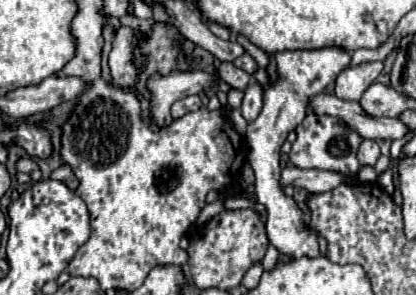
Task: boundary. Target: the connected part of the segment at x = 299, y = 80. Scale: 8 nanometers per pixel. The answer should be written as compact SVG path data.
M325 47L315 51L281 51L281 53L275 53L275 61L277 61L279 77L275 79L273 87L265 89L265 101L259 117L247 123L237 108L231 111L229 119L249 143L249 165L255 171L255 195L257 195L257 201L267 211L265 225L267 225L269 243L289 259L319 257L319 233L305 223L303 211L299 209L293 197L285 195L281 187L279 155L287 135L295 131L297 125L307 115L305 99L313 97L315 93L321 93L329 83L335 81L335 77L349 65L349 53L337 47Z

